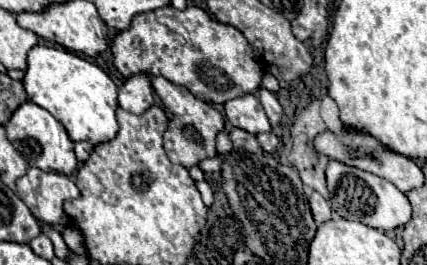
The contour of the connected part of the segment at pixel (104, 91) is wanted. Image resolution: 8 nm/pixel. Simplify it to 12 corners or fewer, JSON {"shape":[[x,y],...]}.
{"shape":[[35,46],[23,78],[31,102],[73,142],[119,132],[117,86],[89,60]]}

